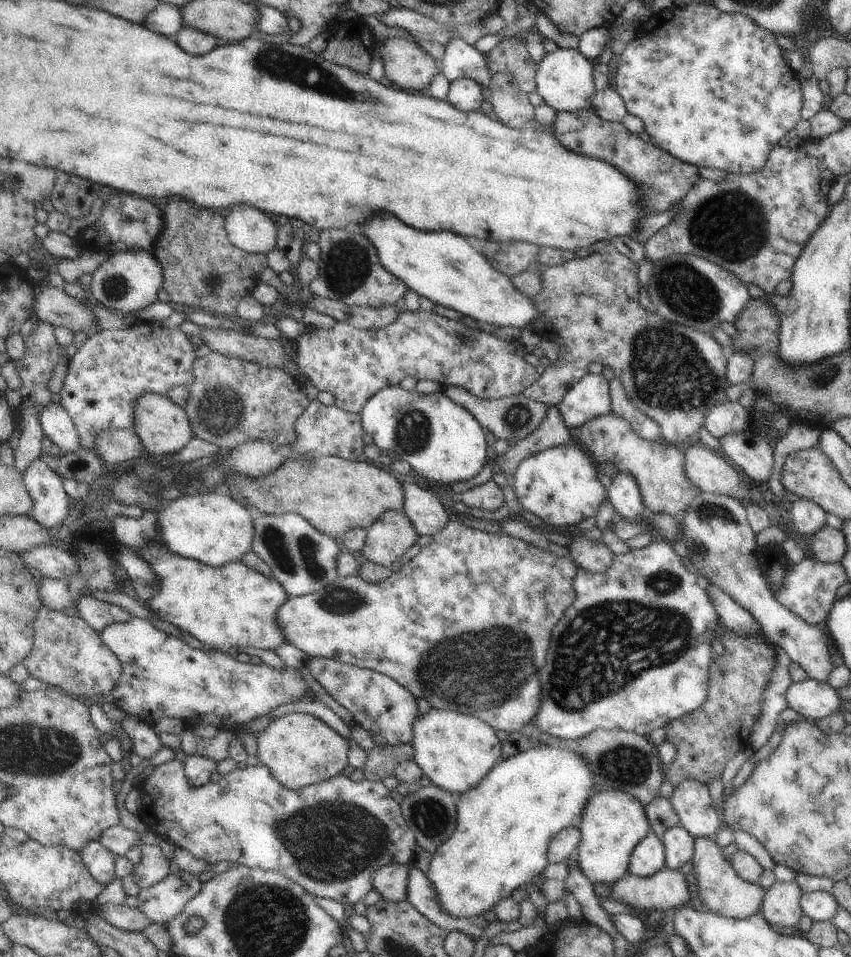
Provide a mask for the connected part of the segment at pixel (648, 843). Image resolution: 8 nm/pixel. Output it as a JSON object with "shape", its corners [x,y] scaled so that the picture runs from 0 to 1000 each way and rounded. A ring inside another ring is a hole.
{"shape":[[[764,868],[740,893],[737,911],[751,916],[763,916],[781,906],[779,877]]]}

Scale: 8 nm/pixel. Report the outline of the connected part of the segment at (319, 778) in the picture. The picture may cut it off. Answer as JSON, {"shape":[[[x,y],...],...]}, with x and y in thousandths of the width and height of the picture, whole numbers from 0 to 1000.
{"shape":[[[341,745],[322,751],[310,765],[302,767],[302,790],[315,800],[329,821],[353,824],[383,817],[409,800],[410,773],[395,766],[385,757],[368,747]]]}

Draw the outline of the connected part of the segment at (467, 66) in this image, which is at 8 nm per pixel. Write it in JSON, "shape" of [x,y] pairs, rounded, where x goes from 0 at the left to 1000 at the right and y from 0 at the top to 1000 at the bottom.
{"shape":[[[531,40],[524,46],[518,67],[517,74],[528,85],[550,82],[559,84],[566,91],[573,91],[579,79],[566,55],[543,40]]]}

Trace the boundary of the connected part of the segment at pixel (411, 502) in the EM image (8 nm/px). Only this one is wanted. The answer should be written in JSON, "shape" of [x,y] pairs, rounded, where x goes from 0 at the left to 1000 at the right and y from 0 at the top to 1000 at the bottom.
{"shape":[[[472,504],[475,510],[475,537],[479,539],[492,561],[509,561],[519,556],[529,539],[515,520],[503,512],[482,504]]]}

